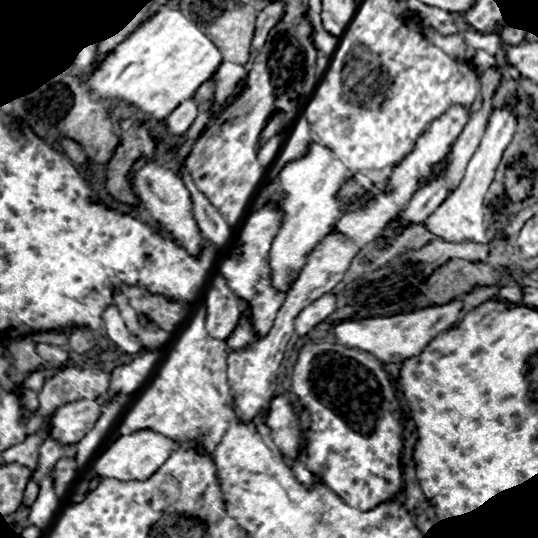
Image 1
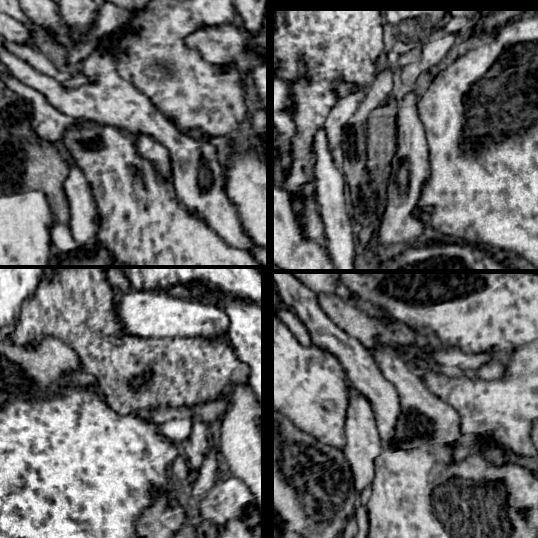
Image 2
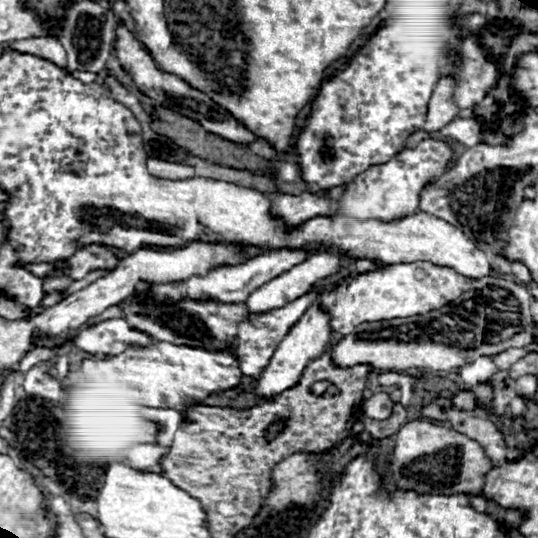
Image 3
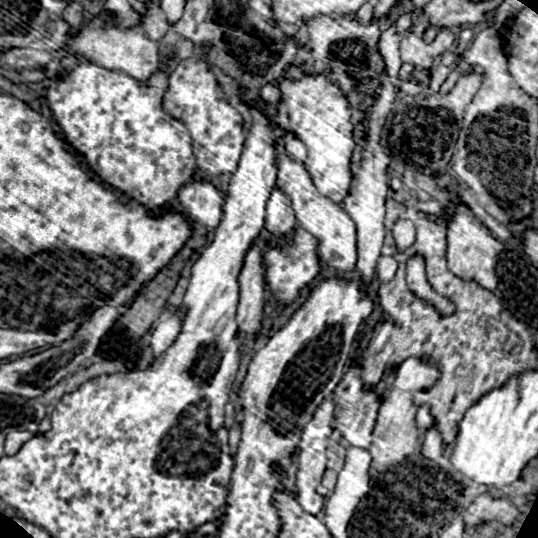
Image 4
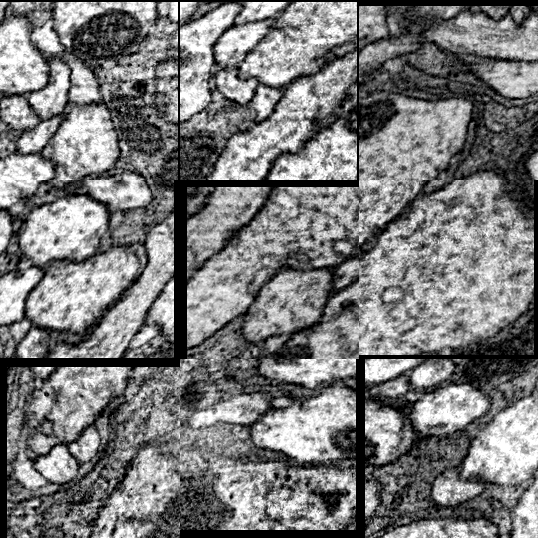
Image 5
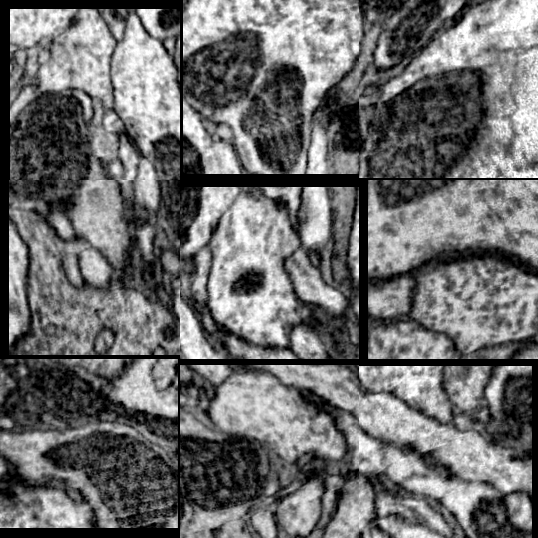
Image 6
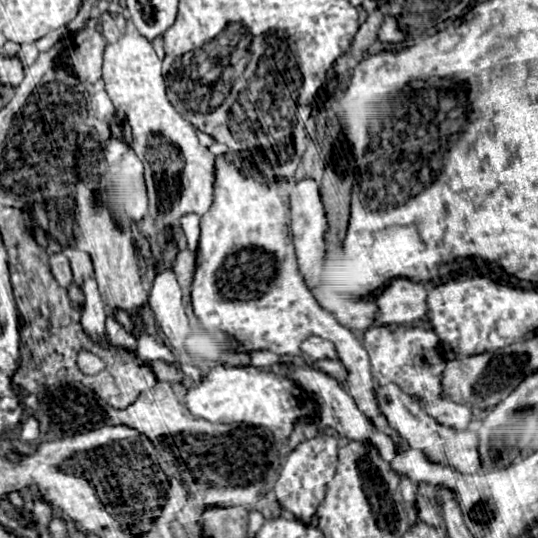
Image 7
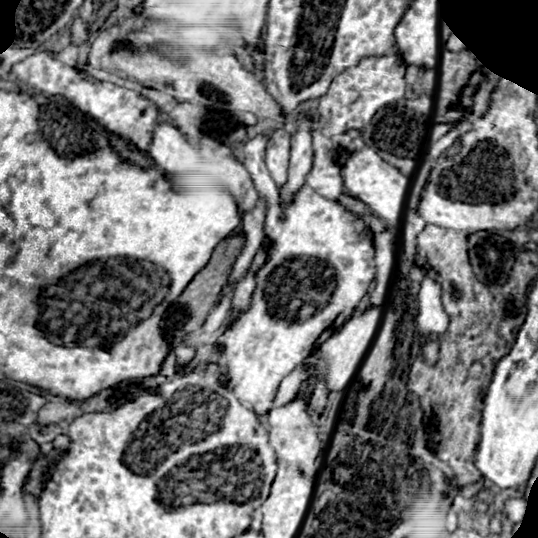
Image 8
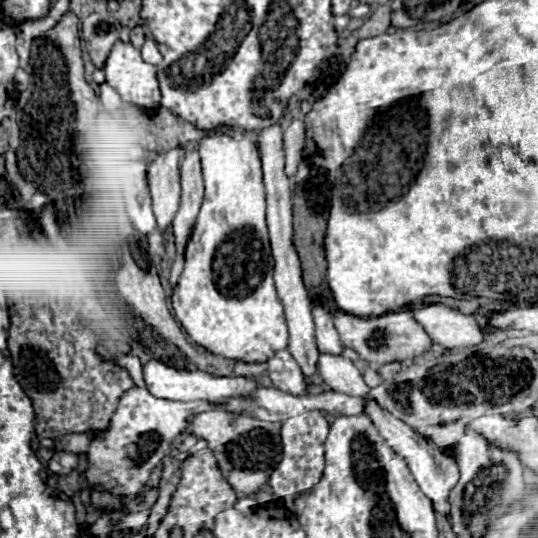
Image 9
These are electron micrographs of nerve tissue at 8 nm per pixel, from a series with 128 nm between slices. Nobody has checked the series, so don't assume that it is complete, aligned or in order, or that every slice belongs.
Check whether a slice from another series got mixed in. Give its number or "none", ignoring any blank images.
5

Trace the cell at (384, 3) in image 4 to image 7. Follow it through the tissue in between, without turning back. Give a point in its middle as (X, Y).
(366, 506)

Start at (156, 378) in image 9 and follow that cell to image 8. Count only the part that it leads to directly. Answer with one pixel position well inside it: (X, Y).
(391, 195)

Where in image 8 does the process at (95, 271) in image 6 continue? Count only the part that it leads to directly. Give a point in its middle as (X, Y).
(432, 319)

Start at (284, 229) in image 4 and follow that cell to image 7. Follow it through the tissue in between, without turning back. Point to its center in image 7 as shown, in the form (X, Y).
(316, 348)

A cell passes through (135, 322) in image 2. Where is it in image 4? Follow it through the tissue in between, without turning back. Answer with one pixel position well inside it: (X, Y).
(334, 230)

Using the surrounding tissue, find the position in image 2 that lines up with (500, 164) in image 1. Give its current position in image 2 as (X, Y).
(333, 27)

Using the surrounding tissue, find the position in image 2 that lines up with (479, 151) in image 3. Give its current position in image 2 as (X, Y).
(460, 416)

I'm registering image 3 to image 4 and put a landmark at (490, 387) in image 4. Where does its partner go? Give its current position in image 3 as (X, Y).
(193, 508)

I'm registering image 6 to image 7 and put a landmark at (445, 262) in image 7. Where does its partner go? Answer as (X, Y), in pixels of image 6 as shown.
(454, 260)

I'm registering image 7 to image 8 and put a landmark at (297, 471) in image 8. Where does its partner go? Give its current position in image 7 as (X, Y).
(146, 116)

